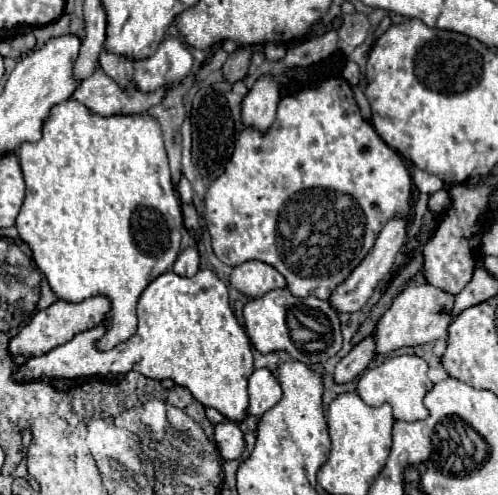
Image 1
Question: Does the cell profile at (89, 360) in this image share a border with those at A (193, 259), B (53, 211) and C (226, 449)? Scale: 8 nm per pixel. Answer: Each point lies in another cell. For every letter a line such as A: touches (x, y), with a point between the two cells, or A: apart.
A: touches (185, 276)
B: touches (136, 320)
C: touches (233, 421)

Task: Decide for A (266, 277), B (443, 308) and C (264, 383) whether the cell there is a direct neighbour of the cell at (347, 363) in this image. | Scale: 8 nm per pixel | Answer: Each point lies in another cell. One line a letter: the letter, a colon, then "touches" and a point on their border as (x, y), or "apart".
A: apart
B: touches (374, 345)
C: apart

